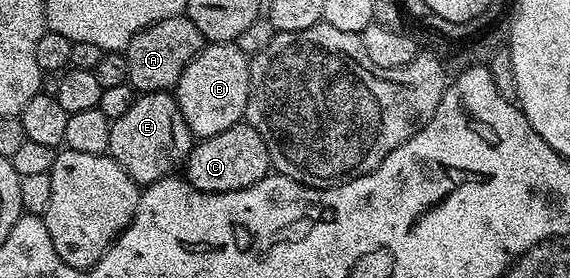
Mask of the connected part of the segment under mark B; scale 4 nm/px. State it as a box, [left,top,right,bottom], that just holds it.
[172,43,250,140]

